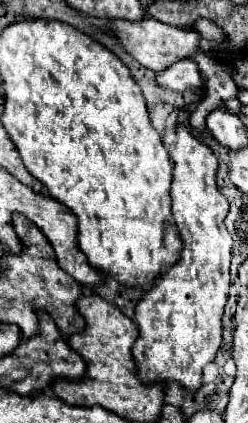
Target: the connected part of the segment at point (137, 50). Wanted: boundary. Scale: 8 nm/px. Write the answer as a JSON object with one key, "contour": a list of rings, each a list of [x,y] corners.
{"contour":[[[145,17],[143,21],[139,23],[129,23],[129,21],[111,21],[109,27],[115,31],[115,35],[119,37],[121,45],[125,47],[125,51],[135,59],[139,61],[143,67],[147,69],[153,69],[153,71],[163,71],[167,69],[171,63],[177,63],[177,61],[183,61],[183,59],[189,59],[191,55],[195,53],[201,53],[199,49],[199,41],[201,41],[201,35],[197,35],[195,31],[191,29],[181,29],[181,27],[173,27],[173,25],[165,25],[153,17]]]}

